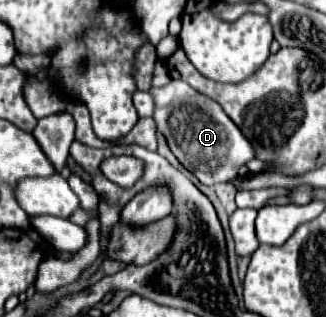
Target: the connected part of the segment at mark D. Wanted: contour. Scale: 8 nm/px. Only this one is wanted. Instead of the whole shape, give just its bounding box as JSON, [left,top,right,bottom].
[151,80,255,186]

